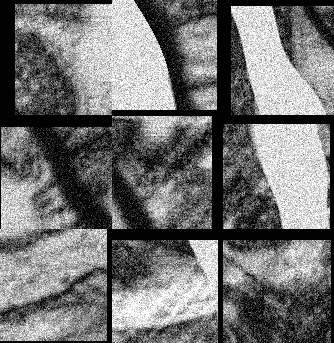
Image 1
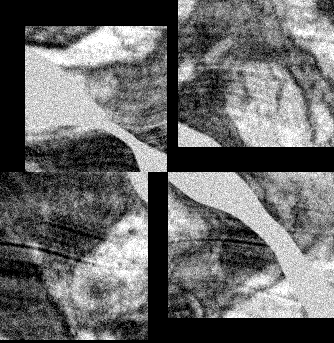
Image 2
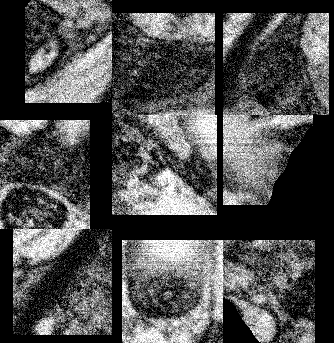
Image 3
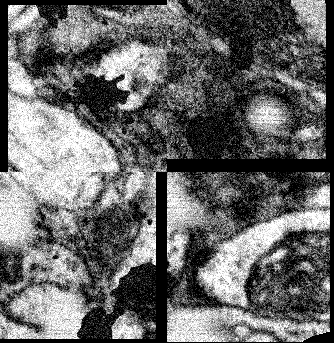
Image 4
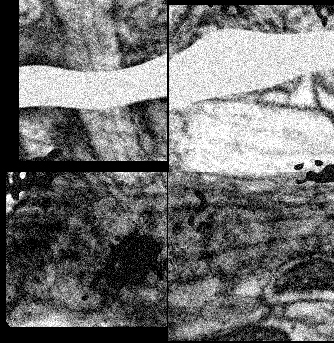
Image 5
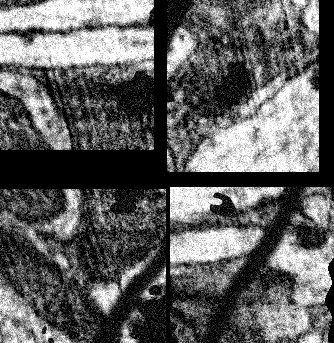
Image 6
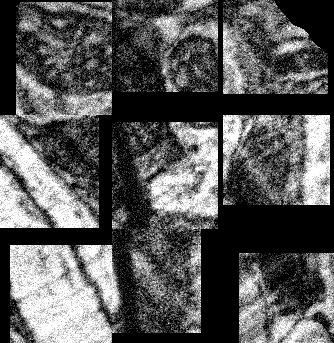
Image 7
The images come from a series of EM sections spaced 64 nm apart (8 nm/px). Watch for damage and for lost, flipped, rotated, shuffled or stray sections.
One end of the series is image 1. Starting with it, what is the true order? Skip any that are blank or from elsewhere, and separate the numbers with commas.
1, 3, 7, 6, 2, 4, 5

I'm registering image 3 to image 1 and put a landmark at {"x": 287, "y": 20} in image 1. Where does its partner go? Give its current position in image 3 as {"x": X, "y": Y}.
{"x": 247, "y": 81}

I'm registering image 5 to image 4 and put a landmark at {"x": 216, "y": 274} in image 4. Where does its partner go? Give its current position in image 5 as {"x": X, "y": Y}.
{"x": 50, "y": 125}

